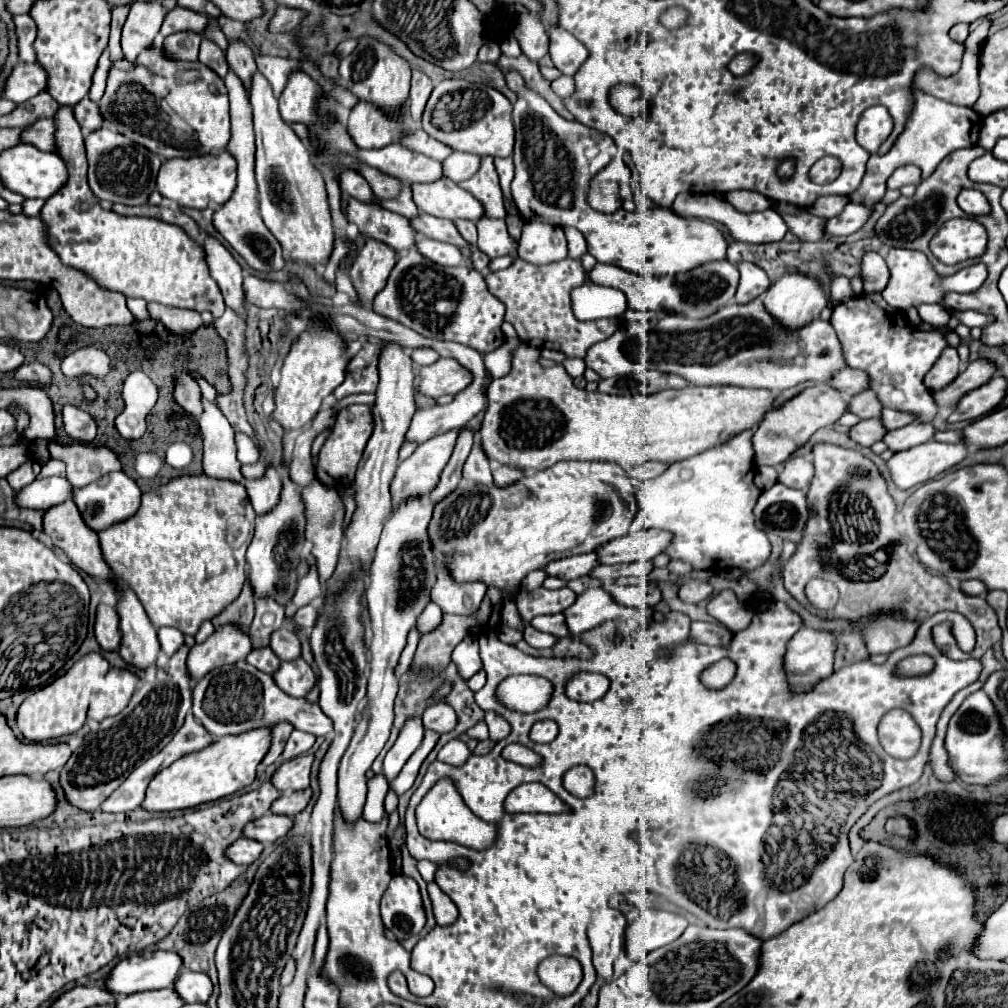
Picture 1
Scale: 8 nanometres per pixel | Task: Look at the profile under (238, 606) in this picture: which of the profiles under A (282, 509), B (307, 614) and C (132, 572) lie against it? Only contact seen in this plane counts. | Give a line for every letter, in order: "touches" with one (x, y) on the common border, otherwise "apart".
A: touches (251, 585)
B: apart
C: touches (232, 600)

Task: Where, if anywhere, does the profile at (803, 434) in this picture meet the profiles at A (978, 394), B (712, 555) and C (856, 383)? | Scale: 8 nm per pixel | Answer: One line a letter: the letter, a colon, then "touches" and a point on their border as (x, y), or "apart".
A: apart
B: touches (753, 447)
C: touches (837, 390)

